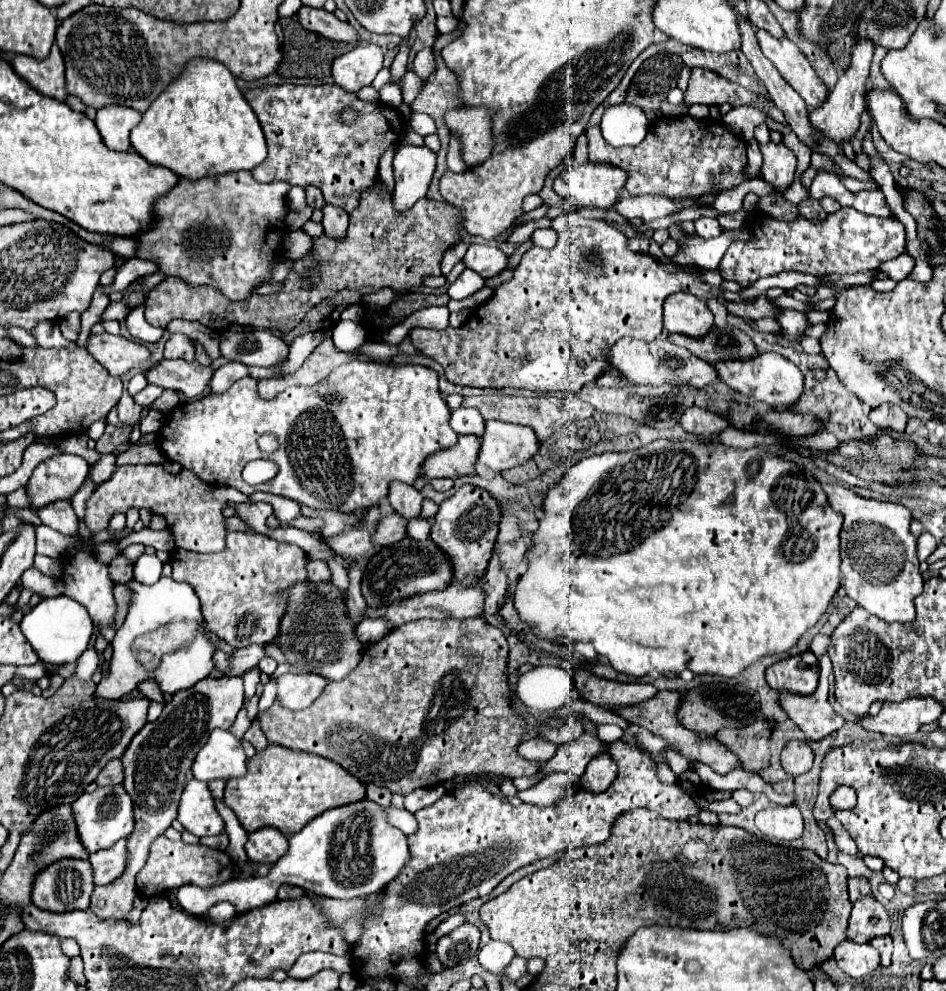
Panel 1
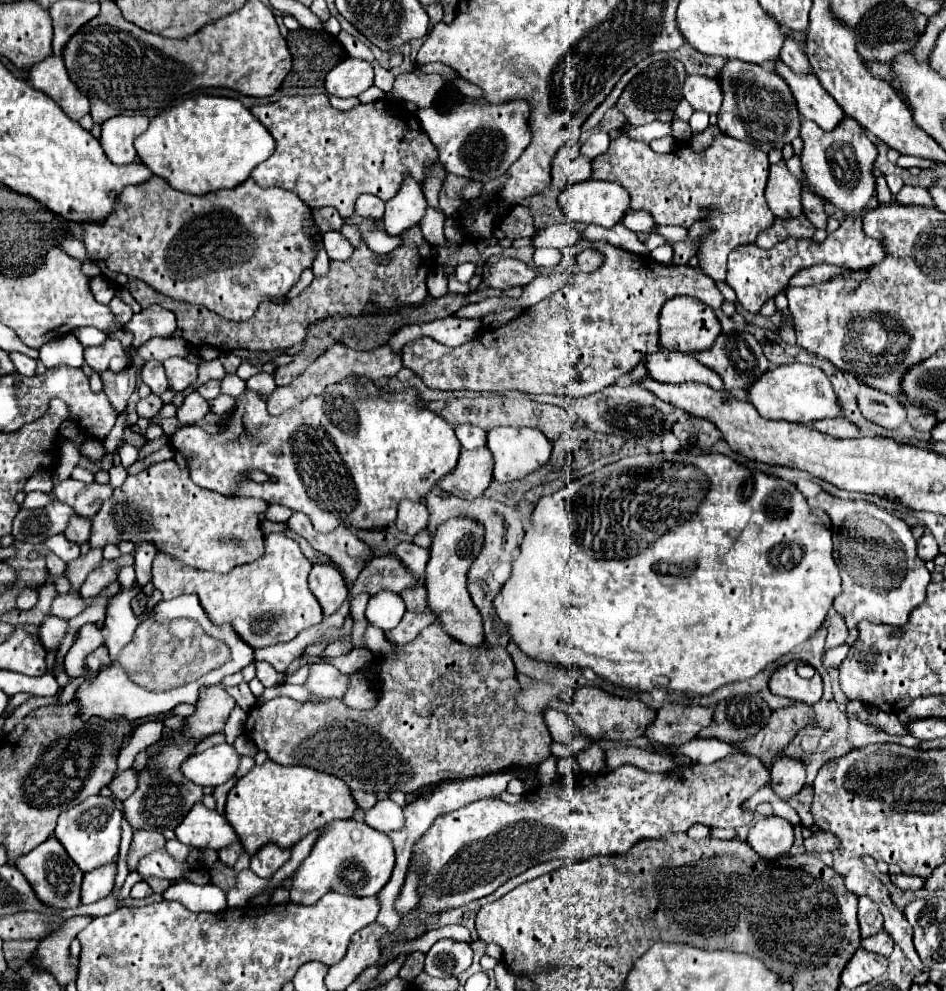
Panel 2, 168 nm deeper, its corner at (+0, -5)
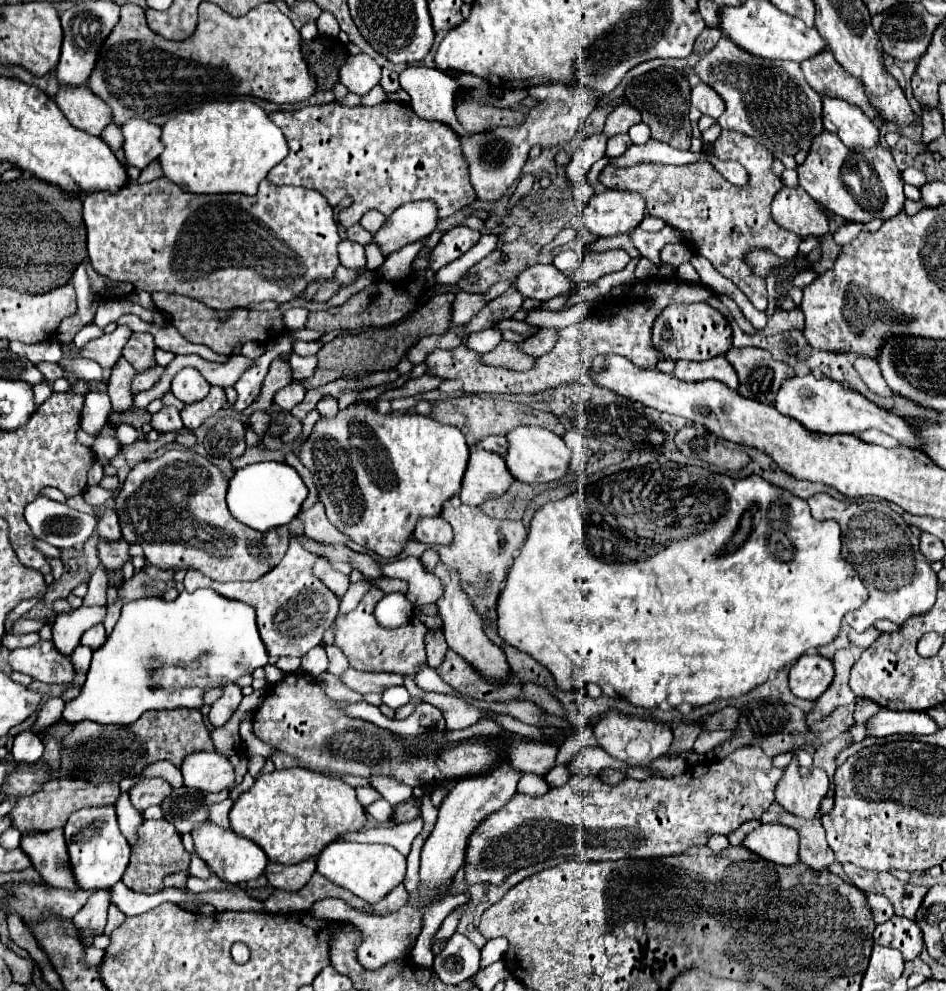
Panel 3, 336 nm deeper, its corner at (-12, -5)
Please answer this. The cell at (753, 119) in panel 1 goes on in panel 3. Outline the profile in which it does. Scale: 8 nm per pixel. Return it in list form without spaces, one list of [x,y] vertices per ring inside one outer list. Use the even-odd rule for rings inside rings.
[[[722,36],[718,44],[690,68],[690,74],[696,74],[724,100],[726,110],[718,118],[722,128],[742,132],[758,140],[770,152],[784,152],[790,156],[800,150],[808,152],[812,140],[824,132],[822,96],[810,88],[798,62],[752,56],[730,38]]]

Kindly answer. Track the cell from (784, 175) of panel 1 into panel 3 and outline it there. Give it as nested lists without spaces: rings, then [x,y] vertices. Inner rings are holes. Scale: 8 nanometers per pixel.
[[[800,186],[778,192],[772,204],[772,218],[778,226],[798,234],[802,240],[808,236],[820,238],[828,232],[828,218],[820,210],[820,204],[810,200]]]

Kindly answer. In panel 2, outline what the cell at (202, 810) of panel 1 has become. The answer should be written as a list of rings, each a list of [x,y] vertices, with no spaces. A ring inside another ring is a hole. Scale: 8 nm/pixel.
[[[196,802],[186,818],[176,826],[176,838],[194,848],[212,848],[222,850],[234,840],[238,840],[234,828],[222,818],[216,810],[206,808],[202,802]]]

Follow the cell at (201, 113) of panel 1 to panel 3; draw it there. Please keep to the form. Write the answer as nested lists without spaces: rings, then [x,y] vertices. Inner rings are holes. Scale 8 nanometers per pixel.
[[[206,102],[192,112],[180,112],[168,120],[162,128],[164,152],[160,154],[160,164],[164,176],[178,184],[186,192],[194,194],[246,194],[252,196],[258,184],[268,176],[268,172],[280,164],[288,154],[288,144],[282,130],[268,118],[268,114],[254,102]]]

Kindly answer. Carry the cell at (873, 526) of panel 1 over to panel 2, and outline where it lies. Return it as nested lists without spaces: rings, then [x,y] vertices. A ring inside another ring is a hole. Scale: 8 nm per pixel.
[[[828,492],[808,498],[808,504],[832,518],[834,558],[842,574],[842,594],[834,600],[834,610],[844,616],[848,628],[854,628],[860,620],[890,626],[906,624],[910,612],[924,602],[930,582],[930,572],[916,552],[912,528],[904,520],[880,512],[876,506],[846,508],[846,500]]]

